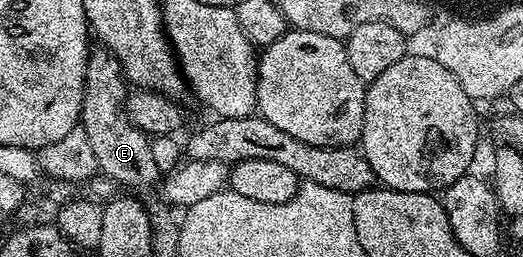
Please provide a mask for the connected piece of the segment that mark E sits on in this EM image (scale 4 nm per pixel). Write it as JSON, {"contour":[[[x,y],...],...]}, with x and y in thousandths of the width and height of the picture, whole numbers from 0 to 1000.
{"contour":[[[191,175],[168,202],[161,389],[153,428],[151,490],[161,494],[172,568],[185,615],[189,677],[212,696],[224,732],[247,728],[247,747],[283,743],[308,708],[310,669],[294,642],[291,541],[266,510],[237,436],[237,381],[245,374],[247,327],[237,304],[229,241],[205,183]]]}

